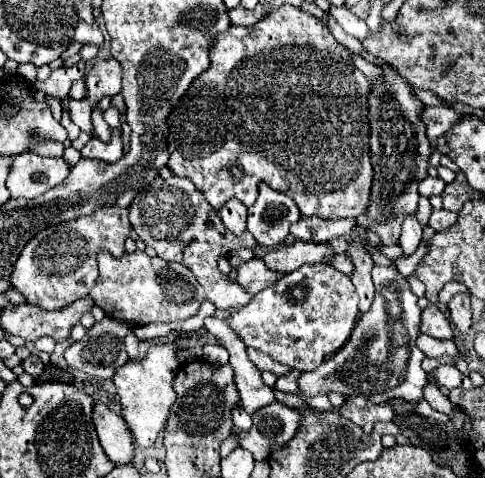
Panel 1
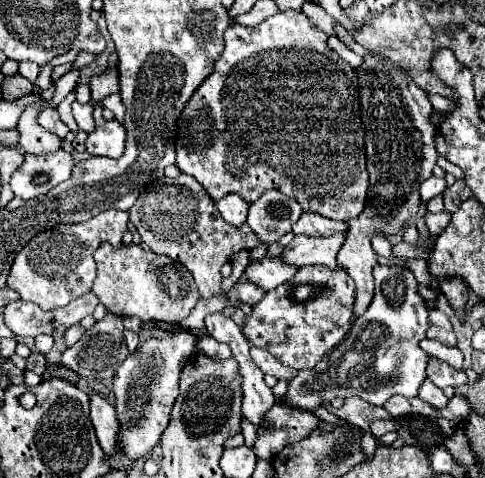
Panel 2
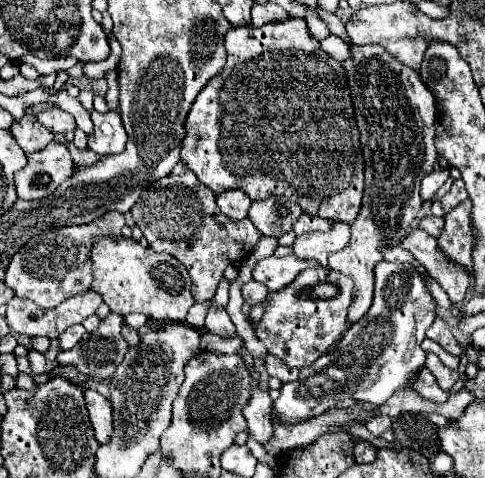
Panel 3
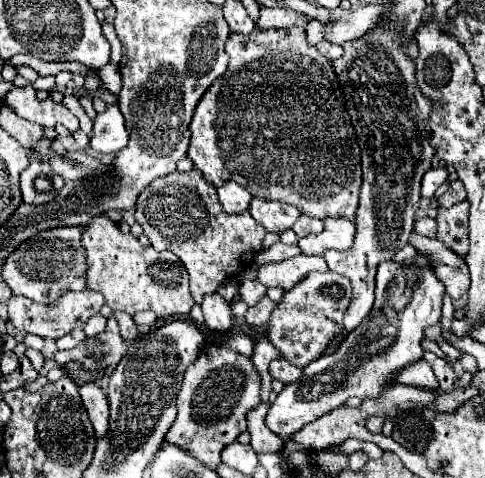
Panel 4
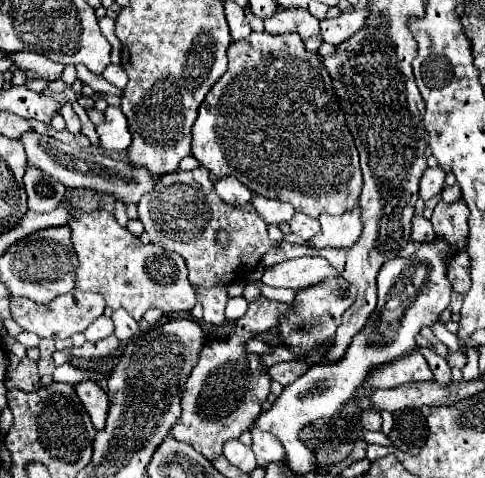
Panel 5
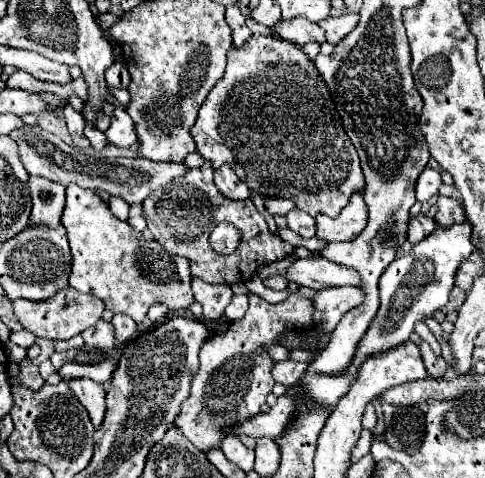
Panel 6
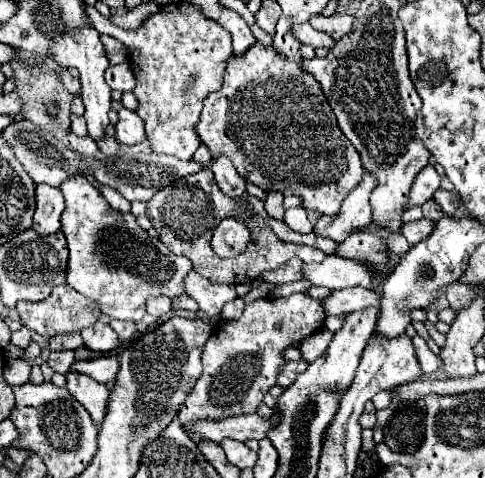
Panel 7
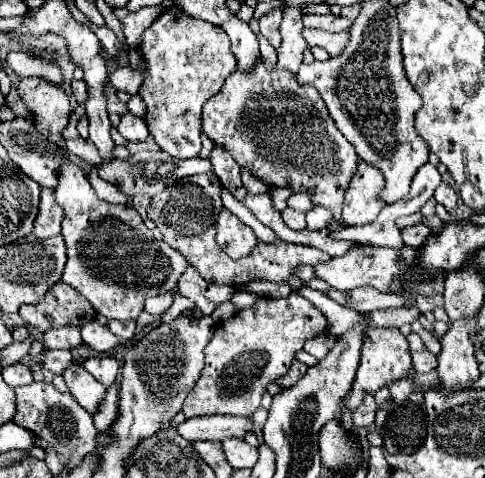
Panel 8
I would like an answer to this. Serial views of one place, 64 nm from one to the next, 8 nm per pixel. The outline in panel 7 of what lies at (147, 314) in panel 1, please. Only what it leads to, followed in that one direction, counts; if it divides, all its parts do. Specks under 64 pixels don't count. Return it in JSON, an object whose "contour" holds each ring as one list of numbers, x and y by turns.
{"contour":[[68,178,62,186,66,210,62,212,62,232,70,248,66,282,76,292,98,302,110,318,140,322,146,314,146,300,168,296,170,300,184,292,184,278,192,270,186,256,176,256,158,238,150,238,132,214,120,214,110,208,104,196,84,178]]}

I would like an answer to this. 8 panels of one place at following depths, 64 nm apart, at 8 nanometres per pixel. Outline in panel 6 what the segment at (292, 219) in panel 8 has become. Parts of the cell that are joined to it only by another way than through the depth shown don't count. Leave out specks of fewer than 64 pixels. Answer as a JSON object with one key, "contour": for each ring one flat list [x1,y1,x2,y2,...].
{"contour":[[290,210,288,216,288,228,294,230,296,234,300,234,302,238,312,238,316,234,316,220,312,216,308,216,306,212,300,212,300,210]]}

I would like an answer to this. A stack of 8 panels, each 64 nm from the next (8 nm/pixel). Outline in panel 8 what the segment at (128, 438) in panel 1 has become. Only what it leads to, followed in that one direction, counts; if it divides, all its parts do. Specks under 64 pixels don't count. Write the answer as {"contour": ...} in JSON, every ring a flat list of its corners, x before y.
{"contour":[[72,364,70,368,66,368,62,376,76,402,80,402,80,406,90,414,96,414,106,396,106,388,100,382,96,382,96,378,88,374,80,364]]}

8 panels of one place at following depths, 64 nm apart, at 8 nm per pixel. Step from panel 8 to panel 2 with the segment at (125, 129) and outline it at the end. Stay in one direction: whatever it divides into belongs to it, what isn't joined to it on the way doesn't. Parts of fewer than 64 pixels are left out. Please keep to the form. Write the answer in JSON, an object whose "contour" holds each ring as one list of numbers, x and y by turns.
{"contour":[[102,107,94,108,94,120,96,130,88,134,86,140,86,152,92,156,108,156,108,158,120,158,124,154,124,142,126,142,126,130,118,120,104,120]]}

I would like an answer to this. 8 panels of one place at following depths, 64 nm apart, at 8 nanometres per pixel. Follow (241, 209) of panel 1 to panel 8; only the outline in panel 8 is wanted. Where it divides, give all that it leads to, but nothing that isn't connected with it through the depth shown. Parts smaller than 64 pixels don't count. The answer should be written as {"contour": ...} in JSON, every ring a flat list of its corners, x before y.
{"contour":[[214,146,212,156,210,156,210,162,212,162,214,174,218,176,220,184,222,184,228,192,234,192,236,188,243,186,240,166,234,162,234,158,232,158,222,146]]}

